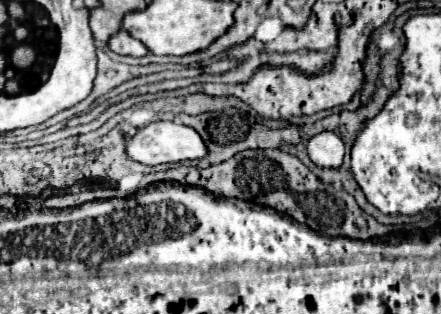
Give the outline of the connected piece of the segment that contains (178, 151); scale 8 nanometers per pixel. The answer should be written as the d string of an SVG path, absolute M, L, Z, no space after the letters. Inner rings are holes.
M152 122L144 128L140 128L126 146L126 156L134 162L146 164L146 166L156 166L156 164L166 164L166 162L184 162L184 160L196 160L204 158L206 146L198 132L194 128L188 128L184 124L174 124L174 122Z

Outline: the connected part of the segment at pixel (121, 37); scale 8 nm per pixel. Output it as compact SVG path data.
M126 30L116 32L116 34L108 40L108 48L110 48L112 52L116 52L116 54L128 54L128 56L146 56L146 54L148 54L148 48L146 48L140 40L132 38Z

